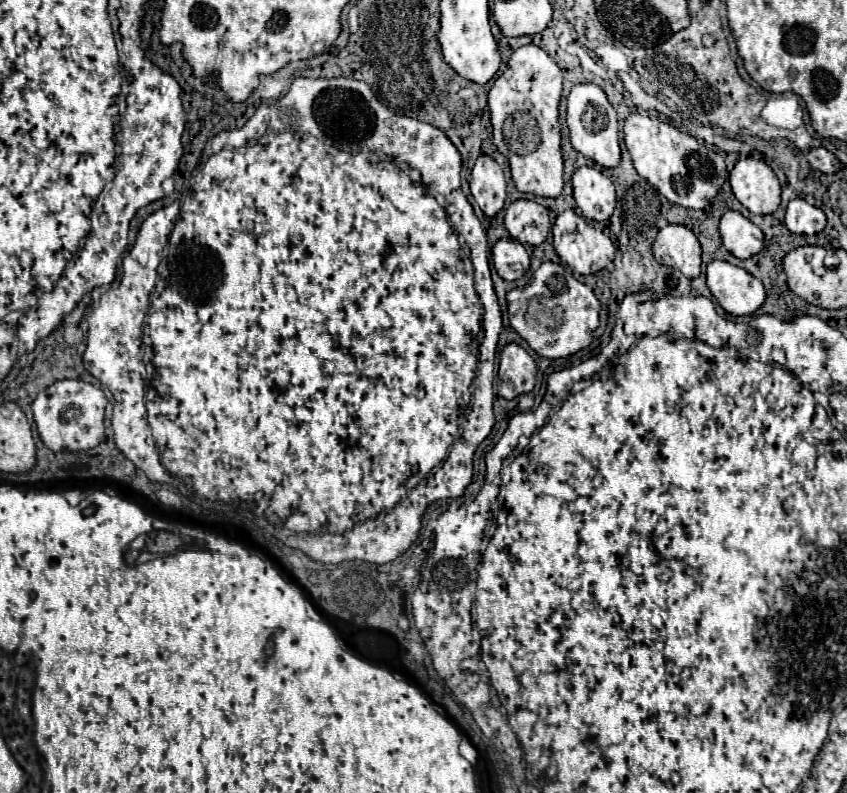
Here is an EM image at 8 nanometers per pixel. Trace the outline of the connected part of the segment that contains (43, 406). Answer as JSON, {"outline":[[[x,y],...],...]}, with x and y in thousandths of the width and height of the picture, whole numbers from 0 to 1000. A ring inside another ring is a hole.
{"outline":[[[68,479],[43,499],[38,507],[40,532],[47,555],[59,567],[106,567],[116,562],[123,550],[123,515],[128,504],[123,494],[97,479]]]}

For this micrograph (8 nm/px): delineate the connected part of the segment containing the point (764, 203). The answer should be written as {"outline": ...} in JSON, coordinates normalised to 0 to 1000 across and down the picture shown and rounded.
{"outline":[[[890,197],[871,202],[862,217],[867,247],[888,270],[911,270],[921,260],[921,230],[914,214]]]}

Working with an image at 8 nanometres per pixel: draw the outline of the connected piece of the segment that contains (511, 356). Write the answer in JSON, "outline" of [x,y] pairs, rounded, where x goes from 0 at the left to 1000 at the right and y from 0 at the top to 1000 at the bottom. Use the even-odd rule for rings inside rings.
{"outline":[[[600,434],[590,444],[588,477],[588,499],[604,504],[614,497],[628,494],[633,482],[633,459],[616,436]]]}

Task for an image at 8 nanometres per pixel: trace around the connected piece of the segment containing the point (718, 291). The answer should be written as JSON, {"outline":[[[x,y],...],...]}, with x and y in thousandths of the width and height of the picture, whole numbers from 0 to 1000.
{"outline":[[[841,328],[834,338],[834,348],[841,373],[864,398],[885,398],[904,378],[900,356],[862,330]]]}

